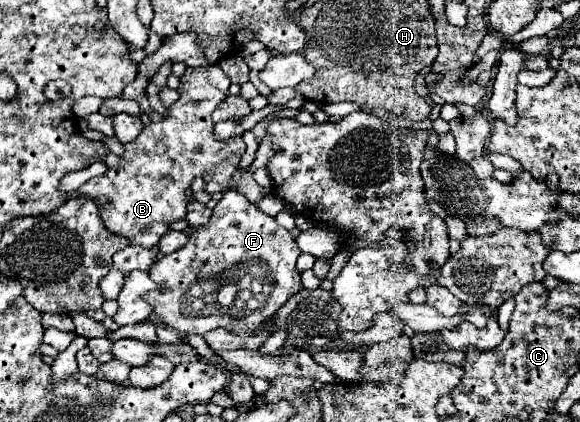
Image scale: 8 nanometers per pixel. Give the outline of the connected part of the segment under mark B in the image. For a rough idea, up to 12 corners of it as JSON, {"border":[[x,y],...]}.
{"border":[[219,65],[187,67],[161,123],[77,189],[111,233],[157,247],[185,189],[225,191],[245,153],[213,139]]}

